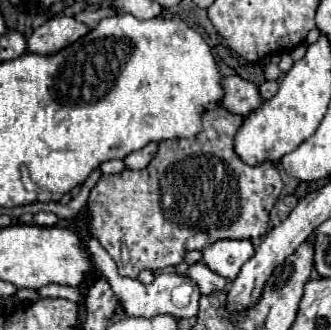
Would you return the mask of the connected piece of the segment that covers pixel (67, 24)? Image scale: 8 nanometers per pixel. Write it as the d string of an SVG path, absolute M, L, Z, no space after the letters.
M61 16L61 18L51 18L43 26L39 26L31 38L27 40L29 52L33 54L55 54L61 48L77 42L89 32L89 26L83 22L77 22L75 18Z

